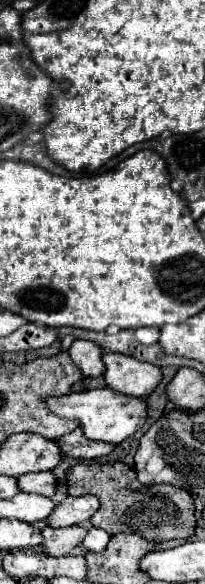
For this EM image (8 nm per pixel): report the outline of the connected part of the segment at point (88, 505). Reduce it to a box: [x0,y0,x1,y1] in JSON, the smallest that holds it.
[48,495,98,527]

